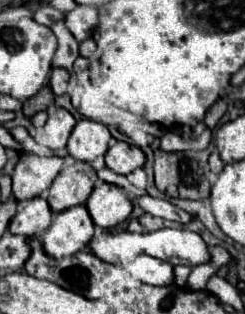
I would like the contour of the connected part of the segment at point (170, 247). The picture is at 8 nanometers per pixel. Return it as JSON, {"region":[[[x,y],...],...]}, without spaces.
{"region":[[[163,228],[151,234],[131,234],[127,230],[121,232],[103,232],[99,238],[93,238],[93,242],[89,244],[93,254],[103,258],[105,262],[117,262],[119,258],[135,258],[135,254],[149,254],[153,258],[171,262],[171,264],[187,264],[187,266],[199,266],[199,264],[207,264],[209,262],[209,250],[207,244],[203,242],[203,238],[195,232],[187,232],[187,230],[173,230],[173,228]]]}

